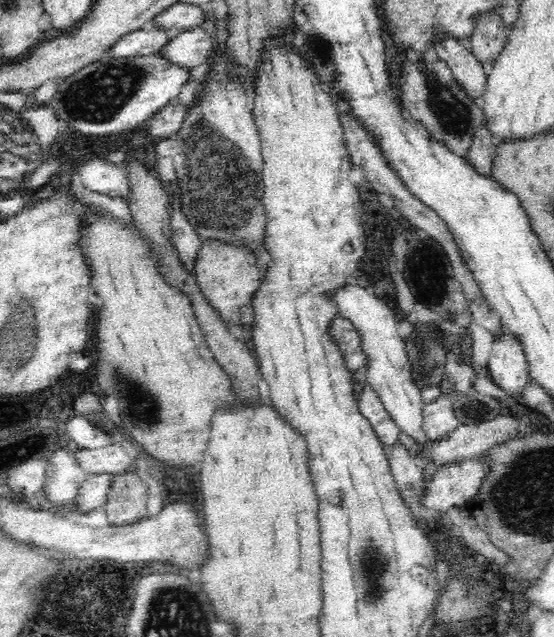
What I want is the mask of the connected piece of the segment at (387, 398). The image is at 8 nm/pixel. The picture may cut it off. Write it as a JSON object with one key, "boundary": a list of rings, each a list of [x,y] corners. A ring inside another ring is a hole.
{"boundary":[[[350,284],[346,290],[338,292],[338,300],[342,316],[356,323],[364,337],[364,349],[370,353],[370,364],[360,372],[360,378],[370,381],[376,391],[380,391],[386,409],[396,417],[400,430],[417,440],[422,446],[422,453],[427,451],[430,442],[426,441],[421,431],[424,398],[422,398],[422,381],[416,380],[414,373],[414,358],[408,351],[406,338],[396,331],[398,318],[394,310],[375,293],[374,290],[359,285]]]}

